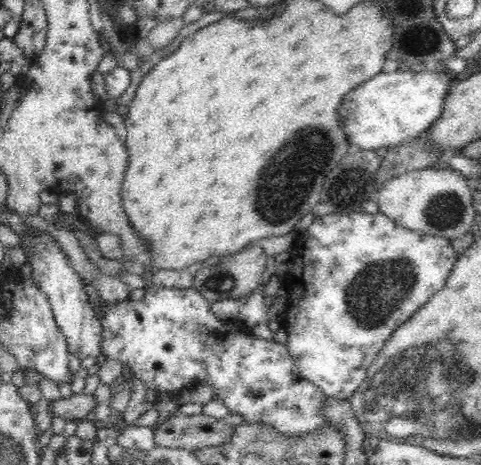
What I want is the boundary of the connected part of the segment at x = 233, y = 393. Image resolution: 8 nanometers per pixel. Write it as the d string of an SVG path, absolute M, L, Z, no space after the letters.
M147 284L142 300L126 299L108 304L106 310L97 312L102 325L102 357L118 360L132 372L133 378L141 380L150 390L182 392L191 384L209 384L214 390L214 399L222 401L232 415L240 415L246 424L272 425L284 436L306 436L312 430L329 426L324 419L325 399L322 389L302 377L294 358L284 344L274 340L257 338L248 334L239 320L222 320L210 309L210 302L194 288L157 287Z

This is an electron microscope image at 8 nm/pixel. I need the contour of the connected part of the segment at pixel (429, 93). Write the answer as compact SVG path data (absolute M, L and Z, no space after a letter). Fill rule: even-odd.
M390 69L390 73L380 71L370 80L359 84L342 99L339 106L339 118L346 133L347 141L353 149L378 150L382 147L394 147L403 143L412 142L413 139L426 133L430 126L434 126L442 114L446 93L449 91L450 82L456 74L447 70L408 70Z

